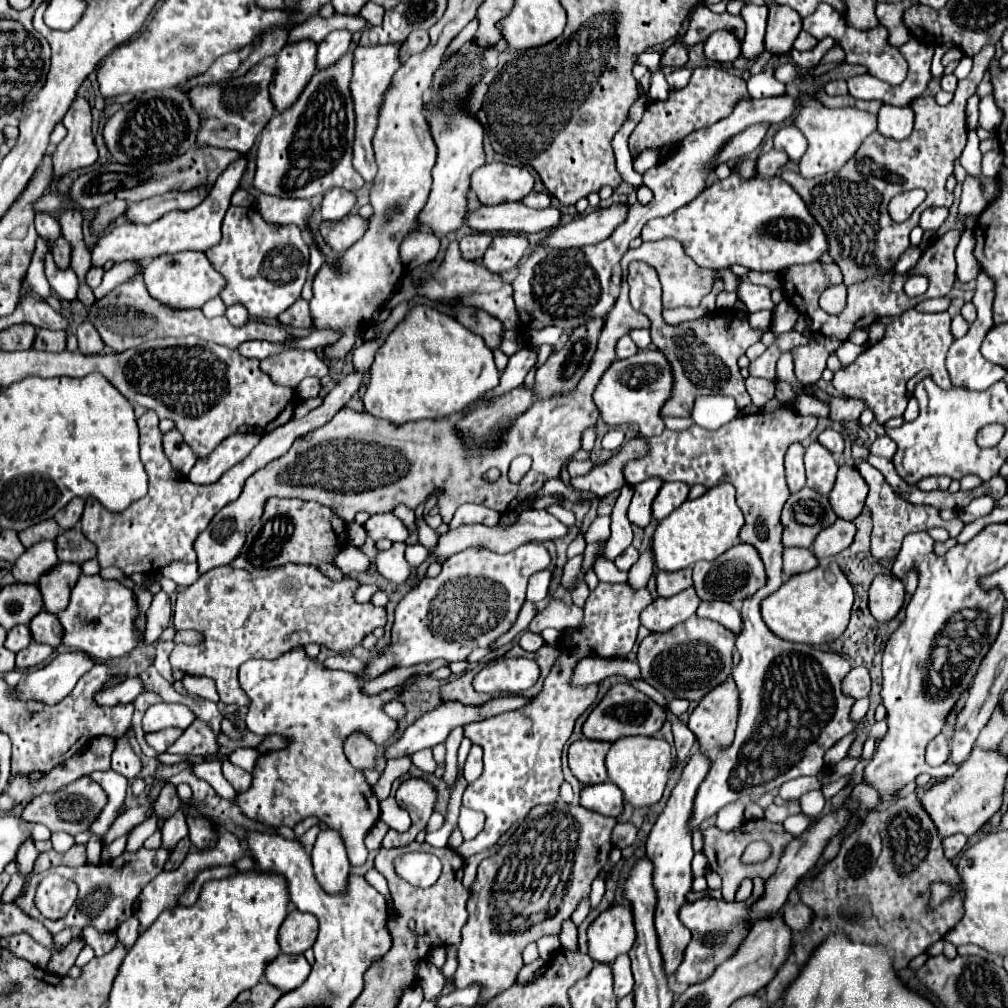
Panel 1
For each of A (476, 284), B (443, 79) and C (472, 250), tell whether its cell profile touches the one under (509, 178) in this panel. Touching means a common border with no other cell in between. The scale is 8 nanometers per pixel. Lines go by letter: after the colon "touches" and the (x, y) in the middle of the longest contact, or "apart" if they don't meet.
A: apart
B: touches (472, 174)
C: apart

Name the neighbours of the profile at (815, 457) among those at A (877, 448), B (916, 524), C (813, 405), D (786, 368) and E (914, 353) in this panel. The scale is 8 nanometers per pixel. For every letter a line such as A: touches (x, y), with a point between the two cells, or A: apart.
A: apart
B: apart
C: apart
D: apart
E: apart

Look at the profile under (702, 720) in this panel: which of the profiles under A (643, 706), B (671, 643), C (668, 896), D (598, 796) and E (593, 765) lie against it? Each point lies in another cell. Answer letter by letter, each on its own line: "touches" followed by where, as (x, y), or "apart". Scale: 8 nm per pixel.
A: apart
B: touches (713, 689)
C: touches (705, 754)
D: apart
E: apart

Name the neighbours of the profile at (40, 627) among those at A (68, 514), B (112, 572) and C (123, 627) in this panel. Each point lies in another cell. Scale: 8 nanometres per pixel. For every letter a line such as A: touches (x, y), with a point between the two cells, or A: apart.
A: apart
B: apart
C: touches (61, 626)

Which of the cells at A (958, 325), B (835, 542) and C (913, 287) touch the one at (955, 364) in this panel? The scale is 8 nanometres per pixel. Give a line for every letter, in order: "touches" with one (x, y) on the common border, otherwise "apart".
A: touches (965, 333)
B: apart
C: apart

